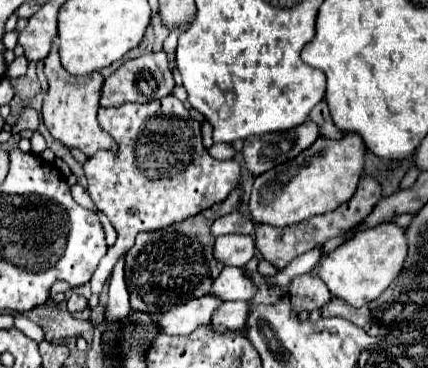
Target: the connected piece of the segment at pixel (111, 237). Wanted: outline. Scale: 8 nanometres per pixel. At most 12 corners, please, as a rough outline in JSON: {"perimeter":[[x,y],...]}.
{"perimeter":[[97,212],[105,232],[107,246],[112,247],[117,233],[108,218]]}

